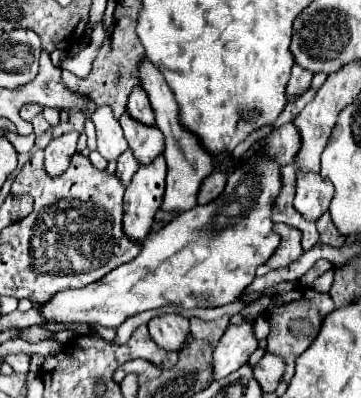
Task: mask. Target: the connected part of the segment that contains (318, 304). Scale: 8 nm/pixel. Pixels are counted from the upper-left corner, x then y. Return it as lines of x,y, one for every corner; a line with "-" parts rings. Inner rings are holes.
305,286
295,288
291,292
285,292
285,294
277,294
277,296
279,296
279,300
275,302
275,306
271,306
267,310
269,312
269,322
271,322
271,332
267,336
267,352
277,354
287,362
283,380
289,382
293,378
293,372
295,372
295,358
309,348
311,340
319,332
321,320
335,306
333,306
333,300
331,300
329,294
321,294
321,292
317,292
313,288
305,288

